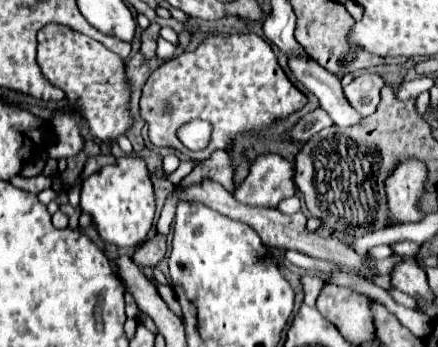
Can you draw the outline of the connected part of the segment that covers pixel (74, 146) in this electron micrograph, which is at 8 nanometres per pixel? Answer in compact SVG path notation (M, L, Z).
M48 24L38 32L38 64L44 76L58 86L64 86L68 110L54 112L50 122L58 136L58 144L50 148L50 158L70 158L84 148L84 128L92 138L102 142L118 140L134 126L134 114L130 112L132 86L126 76L126 66L120 56L104 48L100 42L72 32L60 24Z

